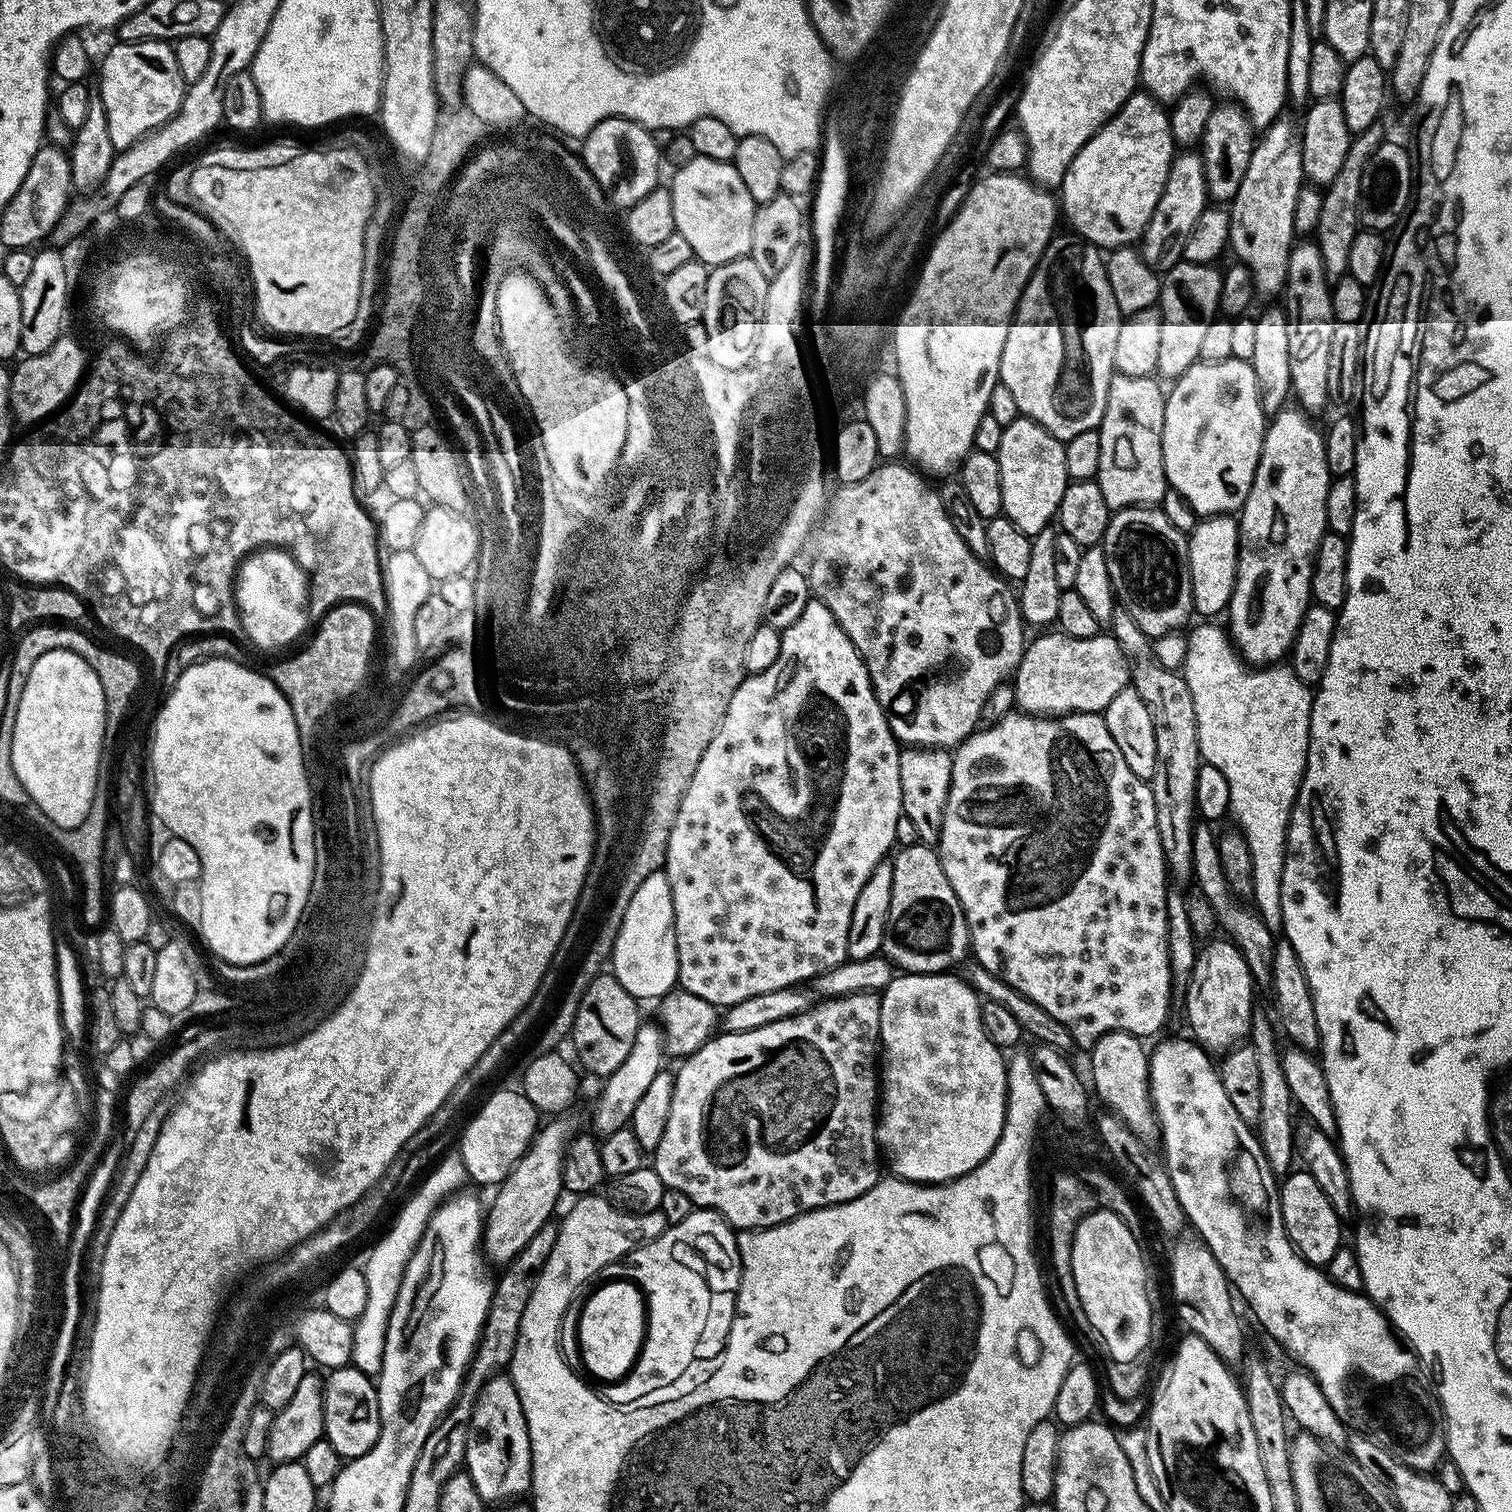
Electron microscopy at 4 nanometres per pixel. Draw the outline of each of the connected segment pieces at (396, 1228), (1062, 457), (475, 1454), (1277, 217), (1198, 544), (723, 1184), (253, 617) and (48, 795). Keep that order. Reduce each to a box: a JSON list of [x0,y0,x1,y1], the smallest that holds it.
[[351,1154,466,1377],[994,416,1070,537],[463,1374,532,1505],[1228,118,1305,297],[1188,515,1240,618],[654,992,882,1230],[234,546,310,648],[12,650,107,828]]

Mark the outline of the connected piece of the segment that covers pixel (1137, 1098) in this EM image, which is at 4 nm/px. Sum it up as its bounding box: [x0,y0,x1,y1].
[1090,1032,1160,1142]

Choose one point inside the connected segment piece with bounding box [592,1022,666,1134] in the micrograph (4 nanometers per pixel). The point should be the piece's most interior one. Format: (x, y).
(614, 1108)

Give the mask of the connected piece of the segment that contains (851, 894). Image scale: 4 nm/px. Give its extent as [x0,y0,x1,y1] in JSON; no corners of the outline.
[662,599,904,1010]

